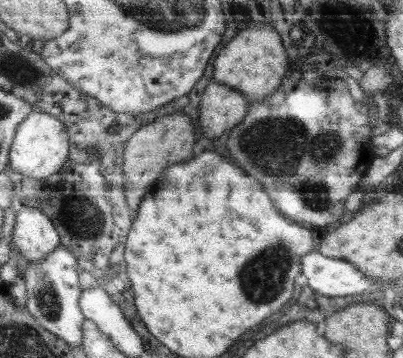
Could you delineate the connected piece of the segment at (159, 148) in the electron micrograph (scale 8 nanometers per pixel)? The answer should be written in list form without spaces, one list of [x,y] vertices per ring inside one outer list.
[[[183,113],[165,115],[140,128],[138,135],[133,135],[128,143],[125,161],[126,189],[128,189],[126,197],[133,213],[138,211],[140,201],[152,193],[152,187],[162,177],[164,169],[192,159],[192,149],[196,149],[194,141],[196,141],[197,128],[192,127],[190,121],[192,121],[190,117]]]

